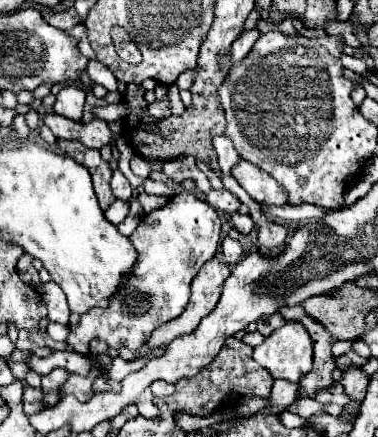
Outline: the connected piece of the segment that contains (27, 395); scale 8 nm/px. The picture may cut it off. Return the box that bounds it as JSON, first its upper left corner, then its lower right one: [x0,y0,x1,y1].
[23,385,43,413]

